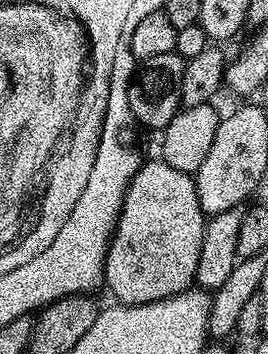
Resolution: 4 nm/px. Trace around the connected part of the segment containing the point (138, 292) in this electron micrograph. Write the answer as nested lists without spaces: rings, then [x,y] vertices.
[[[161,160],[144,161],[127,186],[115,232],[111,235],[111,244],[103,260],[103,282],[111,289],[115,297],[112,299],[125,306],[140,306],[172,298],[192,289],[197,264],[201,260],[204,221],[205,215],[201,200],[197,200],[194,177],[177,172],[177,168],[169,168],[169,164]]]

